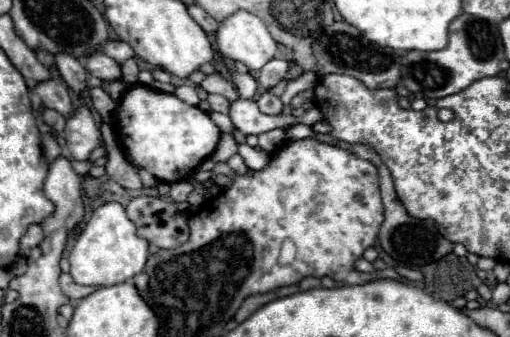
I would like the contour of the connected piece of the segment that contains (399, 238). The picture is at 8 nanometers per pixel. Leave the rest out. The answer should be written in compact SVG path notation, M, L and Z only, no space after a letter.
M344 143L344 149L354 153L356 157L360 159L366 159L370 163L374 163L378 167L378 177L380 177L380 193L382 193L382 203L384 203L384 223L380 227L380 233L378 233L378 241L382 245L382 249L392 257L396 259L398 263L402 265L408 265L408 267L422 267L422 265L428 265L428 263L434 263L438 259L442 259L444 255L448 255L452 251L452 245L446 237L442 237L442 233L438 231L436 225L432 225L432 221L420 221L420 219L414 219L406 213L406 209L402 207L402 203L396 199L396 191L394 191L394 183L392 183L392 175L390 171L382 165L382 159L366 145L348 145Z

